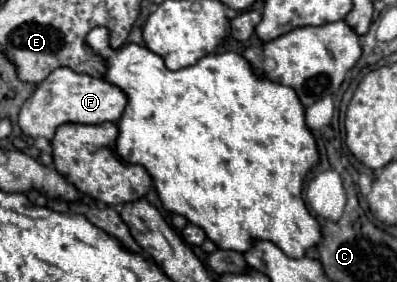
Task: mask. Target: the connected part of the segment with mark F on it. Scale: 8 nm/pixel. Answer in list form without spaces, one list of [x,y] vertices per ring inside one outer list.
[[[57,68],[37,86],[33,96],[27,98],[25,106],[21,106],[19,126],[25,136],[31,138],[43,136],[51,140],[57,126],[65,122],[77,124],[117,122],[119,116],[123,114],[123,108],[127,108],[127,94],[121,88],[115,88],[115,84],[107,82],[105,78],[79,74],[71,68]]]

